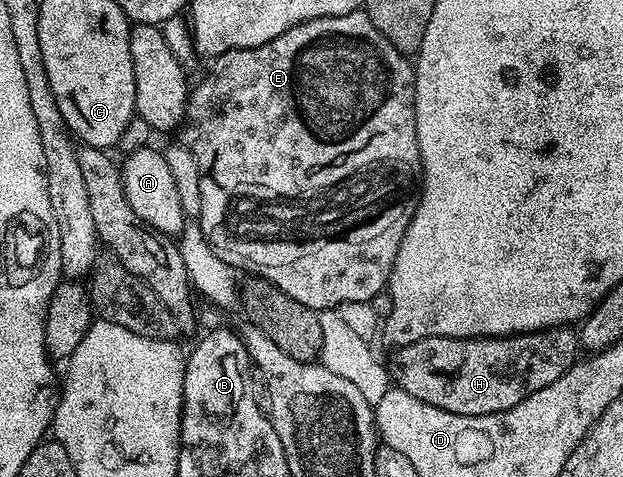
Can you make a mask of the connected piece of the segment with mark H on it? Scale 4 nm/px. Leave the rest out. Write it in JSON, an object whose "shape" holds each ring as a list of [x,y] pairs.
{"shape":[[[570,327],[542,328],[540,332],[518,332],[515,336],[430,336],[409,346],[398,349],[394,354],[393,380],[405,394],[413,394],[429,406],[449,410],[449,414],[484,416],[507,412],[517,406],[529,394],[545,390],[557,382],[581,356],[579,337]]]}

